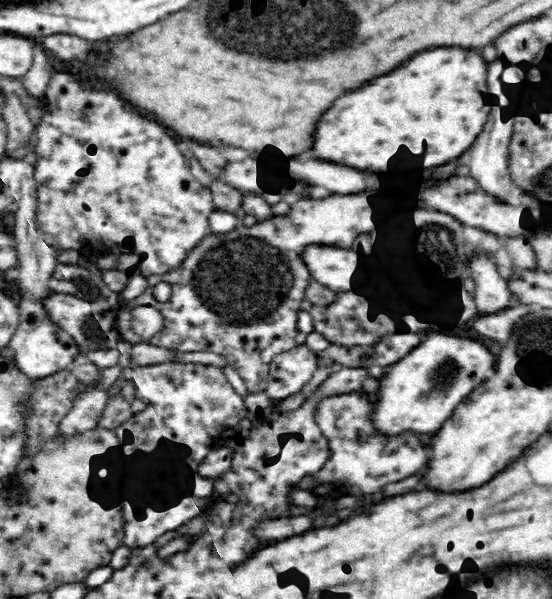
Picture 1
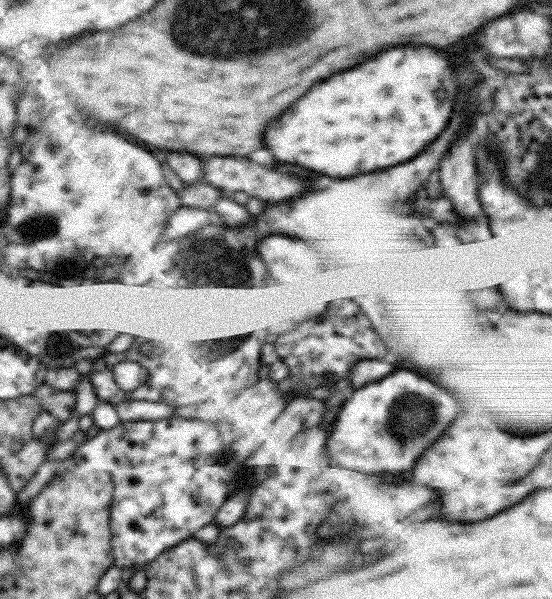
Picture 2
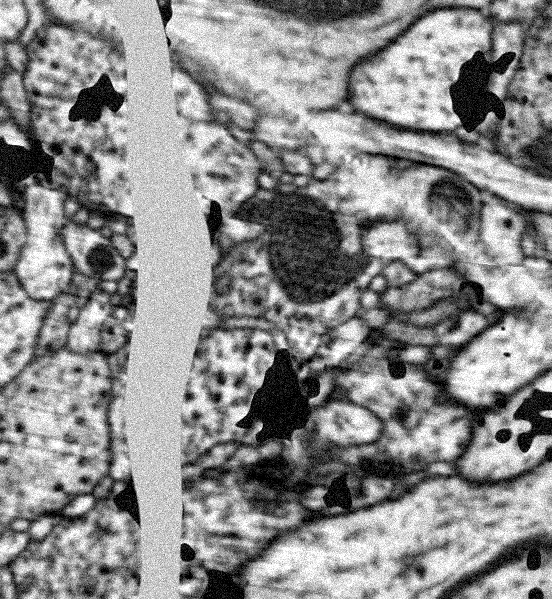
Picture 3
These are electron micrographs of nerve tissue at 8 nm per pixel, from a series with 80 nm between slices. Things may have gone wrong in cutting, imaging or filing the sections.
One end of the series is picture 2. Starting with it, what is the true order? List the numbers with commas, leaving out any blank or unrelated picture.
2, 1, 3

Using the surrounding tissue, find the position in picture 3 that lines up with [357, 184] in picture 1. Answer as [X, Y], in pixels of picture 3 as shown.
[378, 139]

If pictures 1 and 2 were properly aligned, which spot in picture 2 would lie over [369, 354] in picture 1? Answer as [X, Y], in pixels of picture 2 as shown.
[340, 383]

